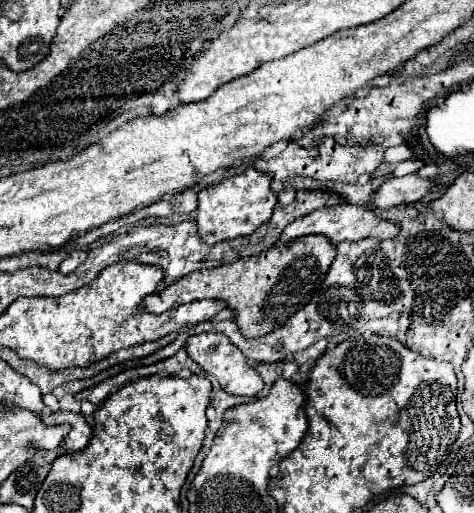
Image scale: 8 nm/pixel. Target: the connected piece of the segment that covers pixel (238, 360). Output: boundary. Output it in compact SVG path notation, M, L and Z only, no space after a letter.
M200 333L200 335L190 335L188 343L186 343L186 351L188 355L210 375L214 375L218 379L218 383L222 385L222 389L230 395L246 395L246 397L254 397L262 391L264 381L260 379L260 375L254 371L254 367L248 363L248 359L242 355L242 351L238 351L238 347L234 347L224 335L218 333Z

